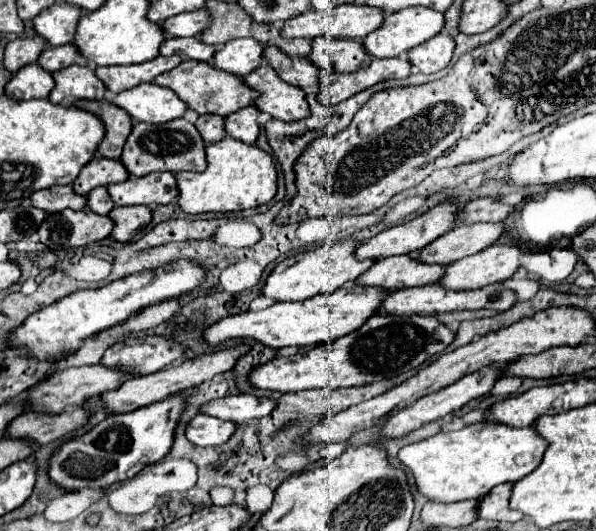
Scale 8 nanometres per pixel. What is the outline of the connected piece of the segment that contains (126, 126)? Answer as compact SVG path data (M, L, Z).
M74 101L72 105L78 107L78 109L94 113L104 123L106 135L104 135L102 143L98 145L98 153L102 157L112 155L112 157L106 157L106 159L120 159L122 147L124 147L124 143L130 135L132 119L124 111L118 111L116 107L108 107L108 101L98 101L98 103L94 103L94 101Z

